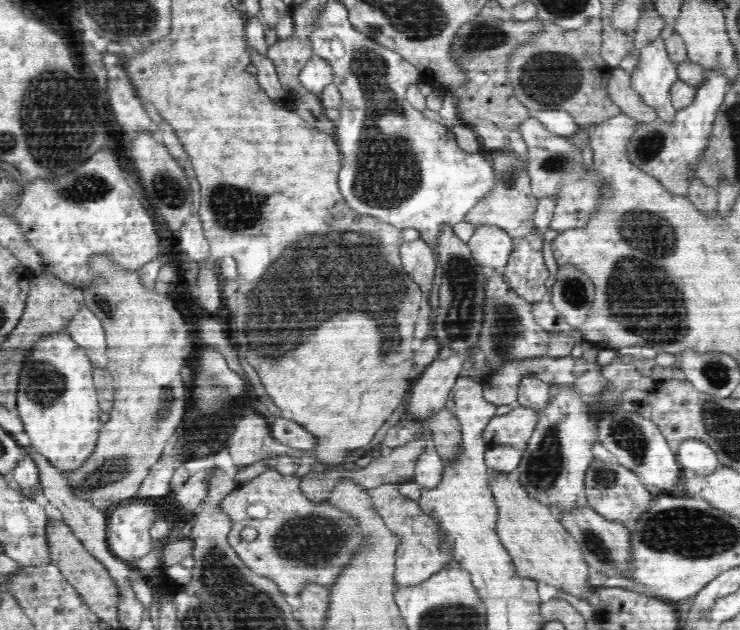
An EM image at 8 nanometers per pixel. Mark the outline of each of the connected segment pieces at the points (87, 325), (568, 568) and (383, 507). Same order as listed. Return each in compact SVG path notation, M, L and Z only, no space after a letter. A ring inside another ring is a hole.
M82 308L82 312L78 312L66 330L69 331L72 340L84 348L88 358L92 360L94 366L104 368L108 364L108 358L104 356L106 352L106 338L104 338L104 328L100 324L100 320L88 310Z
M491 471L489 486L498 509L496 530L516 565L517 574L586 599L594 591L587 581L589 565L578 543L561 523L561 515L530 497L519 481L510 481L506 476L506 472Z
M388 483L378 488L368 489L367 492L372 499L372 505L376 513L384 519L386 527L400 537L400 544L396 551L394 582L400 586L414 586L423 580L430 578L435 572L440 572L448 566L453 565L452 548L454 539L446 535L440 543L440 525L434 517L426 515L417 501L412 500L398 491L398 484Z

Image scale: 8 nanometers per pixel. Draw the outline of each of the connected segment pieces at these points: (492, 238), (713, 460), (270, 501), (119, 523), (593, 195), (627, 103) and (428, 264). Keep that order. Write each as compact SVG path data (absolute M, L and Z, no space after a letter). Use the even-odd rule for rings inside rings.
M493 224L475 227L467 246L477 264L492 268L505 266L514 250L513 239Z
M684 439L677 449L677 463L684 473L709 475L720 465L716 452L698 439Z
M266 470L250 482L239 484L236 490L230 492L220 502L220 509L232 519L232 528L228 537L230 547L238 553L254 574L270 578L283 593L297 597L306 583L322 584L322 586L334 584L336 576L342 572L342 568L350 562L352 554L365 540L362 529L349 514L338 512L335 506L324 502L322 504L310 502L300 490L300 479L295 475L280 474L277 470ZM246 526L256 528L258 531L257 537L251 542L244 541L240 537L240 532Z
M128 502L121 507L116 506L111 509L108 514L108 524L106 530L106 538L108 541L108 546L110 550L121 559L127 562L132 562L138 558L146 556L150 551L152 551L152 541L153 538L150 534L150 527L156 519L162 519L158 517L162 514L152 504L144 504L144 502Z
M528 116L520 122L518 129L527 146L527 172L531 183L531 194L542 200L548 195L557 196L557 206L549 228L559 233L570 228L582 228L590 221L590 216L598 208L598 178L594 170L585 168L582 150L571 141L550 132L539 120Z
M619 66L613 67L607 84L608 95L620 112L641 122L658 119L656 109L646 105L642 97L632 88L631 76Z
M422 240L404 242L400 246L402 264L404 270L410 274L410 278L420 284L422 292L428 296L434 282L434 269L436 268L437 256L431 246L427 246Z

